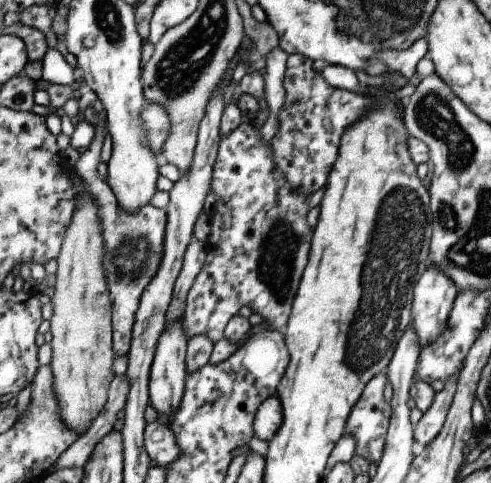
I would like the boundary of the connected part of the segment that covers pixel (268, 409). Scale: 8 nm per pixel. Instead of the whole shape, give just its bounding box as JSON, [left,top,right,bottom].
[252,395,282,442]

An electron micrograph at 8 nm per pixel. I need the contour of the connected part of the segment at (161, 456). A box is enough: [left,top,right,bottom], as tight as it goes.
[143,420,180,467]

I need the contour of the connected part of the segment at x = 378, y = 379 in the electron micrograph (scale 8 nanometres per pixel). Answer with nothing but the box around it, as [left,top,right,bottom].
[342,372,390,464]

